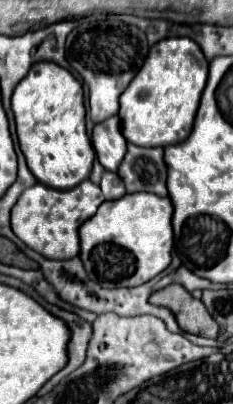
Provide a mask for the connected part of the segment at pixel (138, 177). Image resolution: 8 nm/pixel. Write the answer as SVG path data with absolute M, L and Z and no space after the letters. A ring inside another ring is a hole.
M129 144L129 150L117 172L127 192L153 192L167 196L167 166L163 162L163 148L141 148Z

